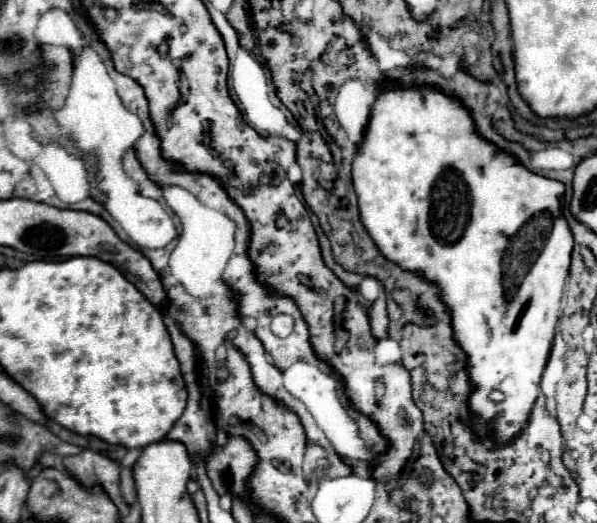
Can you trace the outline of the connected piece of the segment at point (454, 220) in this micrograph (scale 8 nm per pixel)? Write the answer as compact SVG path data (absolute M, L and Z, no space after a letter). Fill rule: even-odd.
M382 81L372 105L372 113L364 131L364 139L358 145L354 163L352 163L352 181L354 189L358 195L358 207L360 207L360 219L372 239L376 241L380 253L398 263L402 269L416 269L422 271L424 277L440 287L440 297L448 305L452 313L452 325L454 325L454 335L458 345L466 351L468 355L468 365L470 365L470 379L474 383L474 391L470 395L470 409L478 415L474 421L476 429L482 433L494 437L496 443L506 443L514 435L522 431L526 425L526 419L530 415L530 409L540 395L540 377L544 371L544 365L550 355L552 339L556 335L556 323L560 317L560 299L564 291L564 283L570 271L570 253L574 247L574 235L568 227L568 221L562 215L562 201L564 201L564 183L556 179L546 179L538 173L528 171L516 155L510 151L498 147L490 139L484 139L472 119L470 109L464 105L464 101L456 95L448 95L442 89L434 85L410 85L404 87L398 81ZM490 391L502 391L506 397L500 403L494 403L488 399Z

